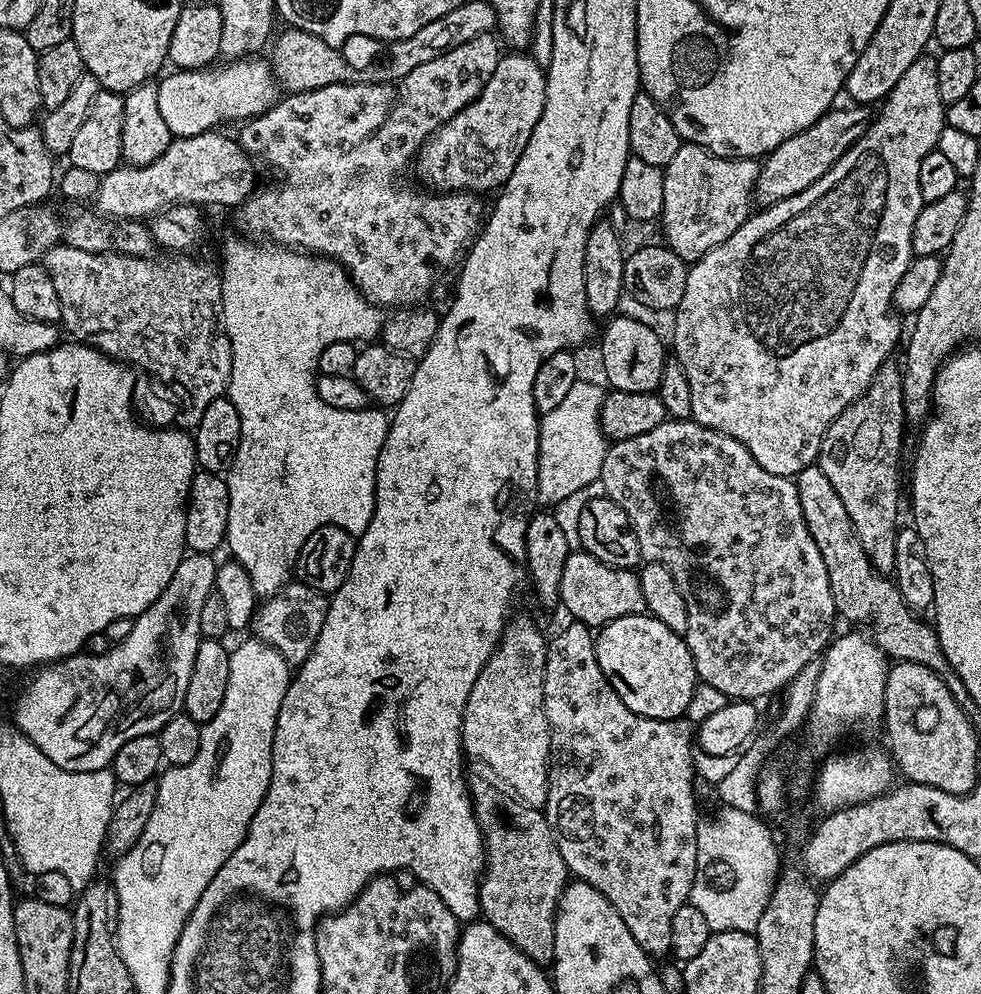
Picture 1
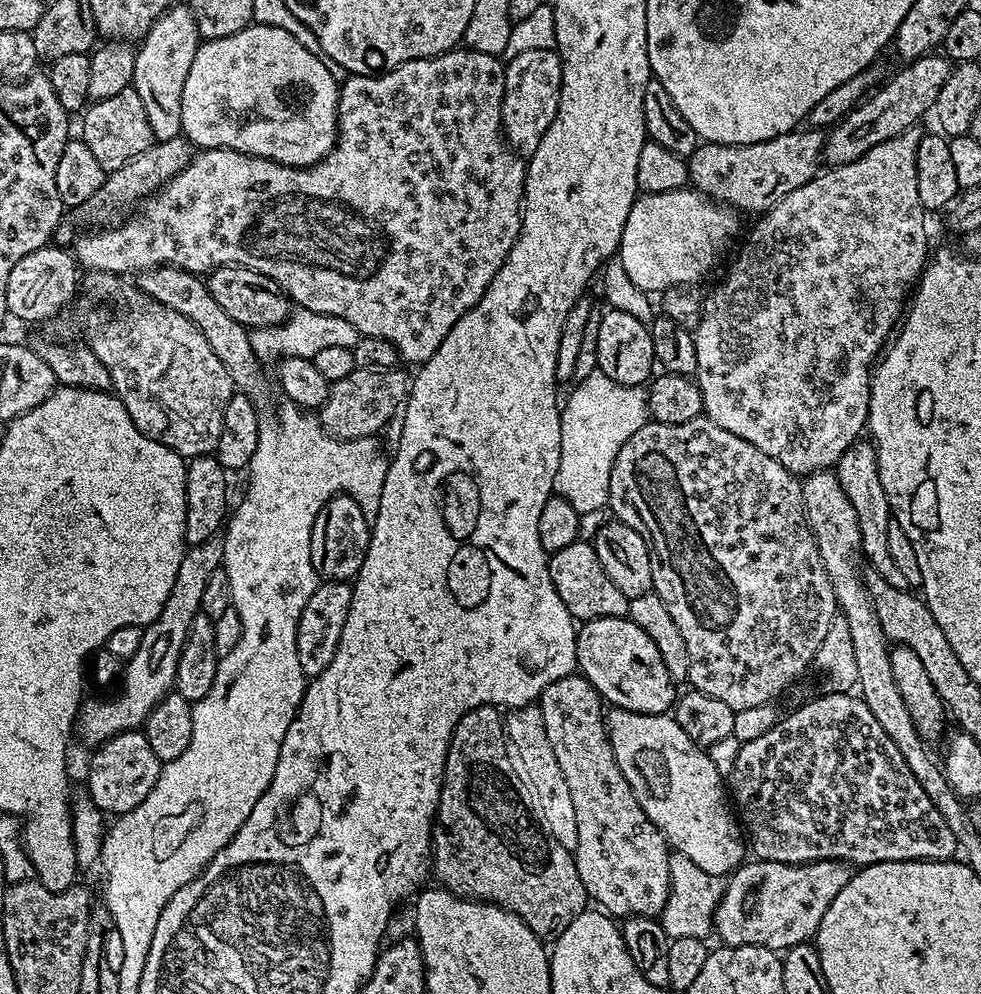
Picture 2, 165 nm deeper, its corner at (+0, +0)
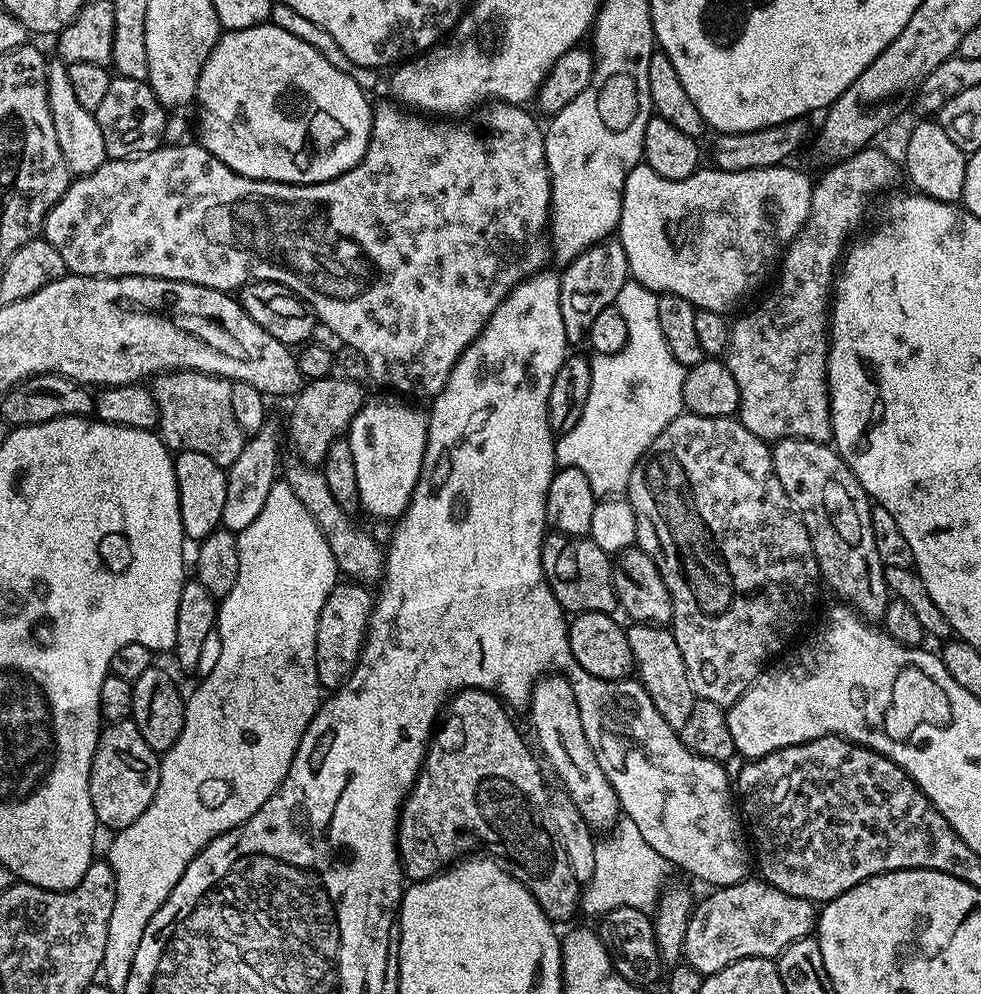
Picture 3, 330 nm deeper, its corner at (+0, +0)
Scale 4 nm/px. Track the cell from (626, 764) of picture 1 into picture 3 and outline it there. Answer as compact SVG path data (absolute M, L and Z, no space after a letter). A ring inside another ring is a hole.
M559 674L542 677L532 691L531 712L532 728L544 751L543 759L546 764L548 759L549 766L564 783L563 791L574 806L578 806L588 827L593 830L613 829L622 815L618 794L614 794L614 786L610 786L606 774L602 774L602 766L598 766L598 758L594 758L594 750L590 750L590 742L586 742L586 730L582 730L582 714L578 710L578 702L574 698L574 690L570 690L568 679Z

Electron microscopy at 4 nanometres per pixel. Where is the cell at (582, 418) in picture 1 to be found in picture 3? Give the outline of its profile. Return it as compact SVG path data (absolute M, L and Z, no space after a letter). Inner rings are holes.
M633 279L627 280L618 290L615 305L618 314L626 322L626 346L618 354L593 355L590 398L586 398L586 410L578 418L578 426L556 440L556 463L560 468L577 468L586 474L590 490L597 498L616 498L627 493L630 474L634 466L648 452L648 447L685 411L682 402L682 382L686 369L670 354L666 338L662 338L662 325L658 322L658 295Z

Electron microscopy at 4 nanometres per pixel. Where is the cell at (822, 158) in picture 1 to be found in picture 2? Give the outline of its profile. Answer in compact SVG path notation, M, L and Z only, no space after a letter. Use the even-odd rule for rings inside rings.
M943 54L918 56L903 67L901 72L894 73L889 80L887 77L878 90L847 112L840 123L832 125L824 138L823 159L829 165L849 164L862 158L866 150L902 134L908 128L917 127L921 123L919 120L935 109L938 90L946 86L946 78L952 73L953 65L948 57Z

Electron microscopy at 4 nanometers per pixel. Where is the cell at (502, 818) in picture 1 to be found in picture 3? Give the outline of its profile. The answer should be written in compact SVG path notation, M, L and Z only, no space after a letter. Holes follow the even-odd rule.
M466 688L448 701L444 725L442 720L433 731L428 742L428 753L424 755L424 764L420 768L420 777L400 809L400 824L396 827L400 864L409 881L428 880L467 857L475 844L481 844L484 848L492 848L491 855L499 858L508 873L522 882L526 890L530 890L549 920L568 920L572 915L577 915L582 885L574 878L574 870L570 870L570 862L563 848L548 829L550 792L544 789L541 761L532 757L527 742L520 737L519 730L512 725L508 715L509 709L497 697L480 688Z

